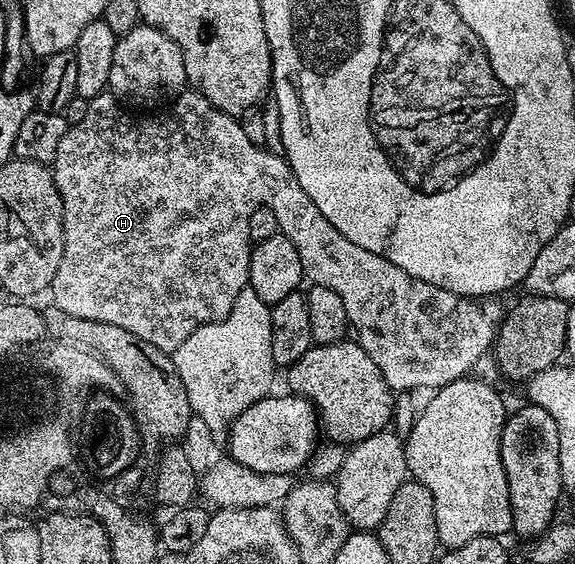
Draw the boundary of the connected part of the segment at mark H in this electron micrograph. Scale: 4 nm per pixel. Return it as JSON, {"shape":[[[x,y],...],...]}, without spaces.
{"shape":[[[104,91],[100,93],[99,96],[90,98],[89,111],[85,111],[85,119],[81,119],[81,123],[70,126],[65,135],[65,139],[61,139],[61,144],[57,146],[57,155],[53,162],[53,172],[55,174],[55,182],[57,183],[57,191],[61,195],[61,203],[63,204],[63,250],[61,251],[61,267],[57,267],[57,275],[53,275],[49,290],[49,296],[55,300],[52,301],[54,308],[65,311],[77,319],[89,319],[97,323],[113,323],[113,327],[125,327],[125,331],[137,335],[137,339],[145,339],[145,343],[153,343],[153,347],[159,348],[160,351],[170,355],[174,354],[175,349],[181,347],[181,343],[185,343],[185,339],[189,339],[189,335],[193,335],[193,331],[197,331],[197,327],[225,319],[229,315],[229,311],[235,306],[235,300],[241,288],[241,282],[239,282],[239,277],[241,281],[241,262],[245,257],[245,249],[243,253],[245,222],[247,216],[249,216],[253,210],[264,205],[265,207],[269,207],[269,211],[273,211],[273,215],[277,215],[279,232],[287,236],[289,243],[293,243],[293,247],[297,247],[297,255],[301,255],[301,267],[303,268],[304,278],[306,278],[311,285],[329,287],[329,291],[337,291],[337,296],[340,297],[341,303],[345,303],[345,315],[347,316],[350,328],[353,330],[354,340],[359,342],[360,347],[365,351],[365,355],[369,355],[369,359],[373,359],[373,363],[377,363],[377,371],[381,371],[385,383],[392,391],[400,391],[399,389],[427,389],[426,391],[434,391],[440,389],[443,385],[448,385],[457,379],[468,376],[468,374],[472,372],[471,368],[482,359],[486,351],[488,354],[488,351],[494,346],[499,322],[502,321],[505,316],[504,306],[501,307],[495,302],[498,300],[483,299],[478,301],[473,297],[458,297],[453,291],[445,291],[441,287],[433,287],[429,283],[425,283],[425,279],[413,279],[413,275],[401,271],[401,267],[393,267],[393,263],[389,263],[389,259],[381,259],[381,255],[373,255],[373,251],[365,251],[365,247],[357,247],[357,243],[349,243],[349,239],[345,239],[345,235],[341,235],[341,231],[337,231],[337,227],[333,227],[333,223],[329,223],[329,219],[325,219],[325,215],[321,215],[321,211],[317,211],[317,203],[313,203],[313,199],[309,199],[309,195],[305,195],[305,191],[301,191],[301,183],[297,183],[297,179],[293,175],[293,171],[287,165],[286,160],[284,160],[282,156],[271,153],[270,150],[264,148],[262,145],[251,143],[248,136],[245,135],[245,131],[242,130],[241,120],[229,116],[228,113],[222,113],[220,109],[215,109],[213,103],[209,103],[209,99],[205,99],[205,95],[201,95],[194,91],[184,91],[181,96],[176,97],[174,101],[170,102],[169,108],[163,112],[160,112],[158,115],[139,115],[143,117],[134,117],[134,115],[131,114],[134,112],[124,111],[121,108],[120,102],[112,97],[110,92]]]}

